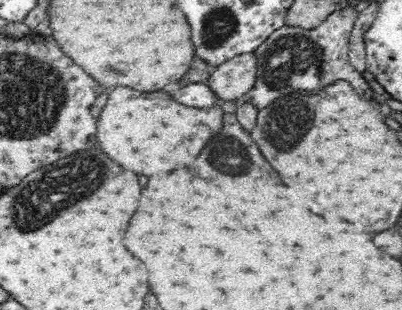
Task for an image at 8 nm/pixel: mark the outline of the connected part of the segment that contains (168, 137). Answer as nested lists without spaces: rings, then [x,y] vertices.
[[[127,86],[109,89],[108,99],[96,119],[96,144],[123,168],[153,176],[191,164],[205,144],[223,128],[220,103],[205,108],[183,106],[165,92],[139,92]]]

